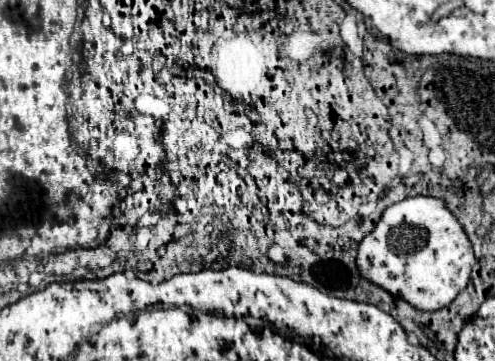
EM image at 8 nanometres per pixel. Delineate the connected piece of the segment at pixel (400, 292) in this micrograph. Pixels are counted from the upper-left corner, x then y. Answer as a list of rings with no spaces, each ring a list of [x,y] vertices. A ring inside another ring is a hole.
[[[407,197],[385,209],[383,217],[375,225],[375,229],[359,243],[357,253],[357,269],[363,279],[387,289],[393,297],[405,299],[419,311],[435,311],[447,307],[459,291],[463,291],[469,283],[469,273],[475,263],[471,243],[459,225],[459,221],[451,215],[447,205],[441,199],[433,197]]]

